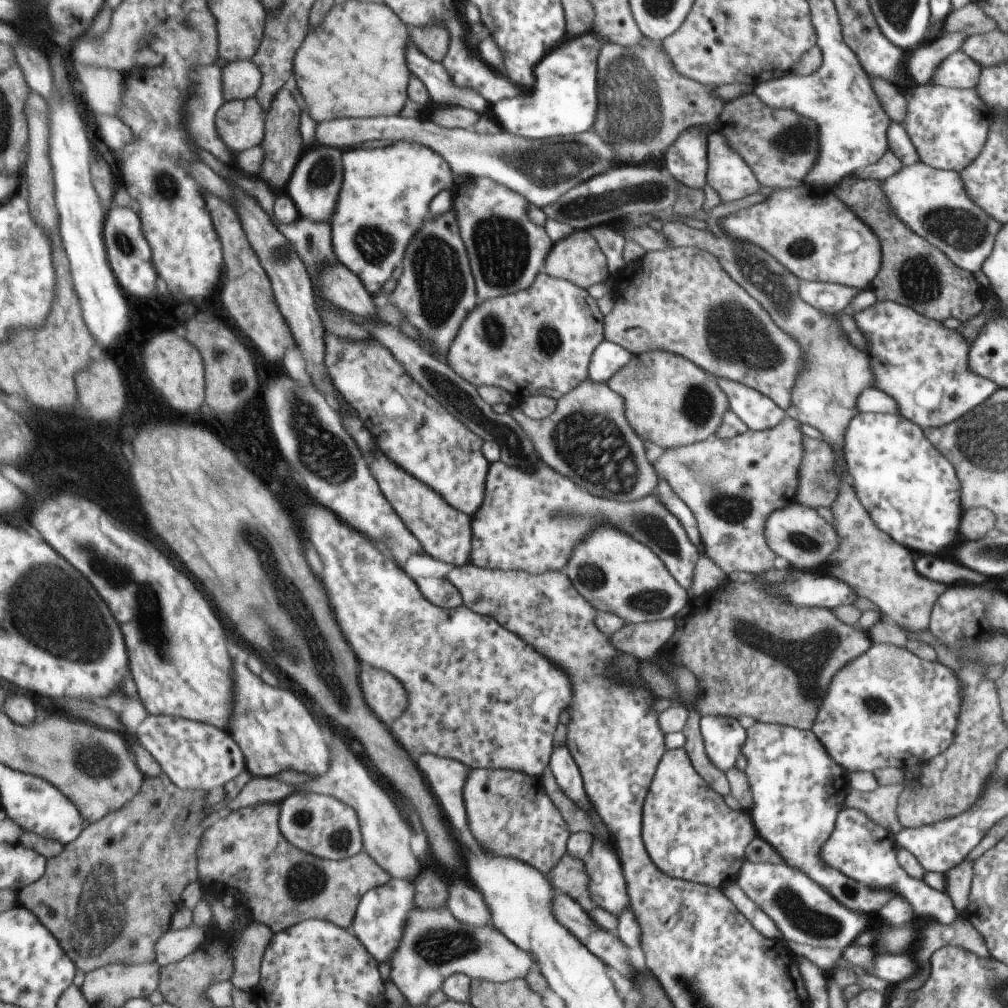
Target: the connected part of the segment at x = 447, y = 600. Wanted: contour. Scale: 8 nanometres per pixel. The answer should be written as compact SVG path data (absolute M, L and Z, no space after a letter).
M417 577L417 588L434 605L442 609L452 609L461 606L461 592L448 580L440 578Z

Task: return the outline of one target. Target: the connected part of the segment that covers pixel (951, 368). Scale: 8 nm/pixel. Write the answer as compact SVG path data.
M876 301L869 308L866 307L852 316L855 326L865 334L863 354L873 372L873 388L887 394L895 402L899 415L903 416L905 420L917 424L922 430L945 426L945 424L963 418L997 391L998 386L991 380L973 374L967 368L967 356L970 348L967 340L961 334L957 334L955 330L941 326L940 322L924 318L915 310L892 301Z

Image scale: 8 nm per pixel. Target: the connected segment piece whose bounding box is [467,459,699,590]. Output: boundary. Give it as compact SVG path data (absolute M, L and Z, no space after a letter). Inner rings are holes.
M541 459L532 464L532 471L524 471L513 464L504 461L492 462L487 476L487 490L484 503L471 516L471 552L467 564L480 569L498 571L525 571L526 573L541 574L549 571L563 571L570 560L574 547L591 532L593 528L609 526L625 532L635 542L645 544L651 552L655 552L667 570L675 578L681 588L689 590L693 582L693 571L696 570L697 550L689 542L685 530L681 528L679 520L669 514L663 504L653 494L631 502L615 502L605 498L597 498L581 490L569 477L553 470Z

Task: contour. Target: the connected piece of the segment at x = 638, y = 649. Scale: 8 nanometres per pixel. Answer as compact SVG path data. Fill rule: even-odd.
M662 619L645 623L625 623L617 632L607 634L609 644L637 661L655 659L674 630L673 619Z

